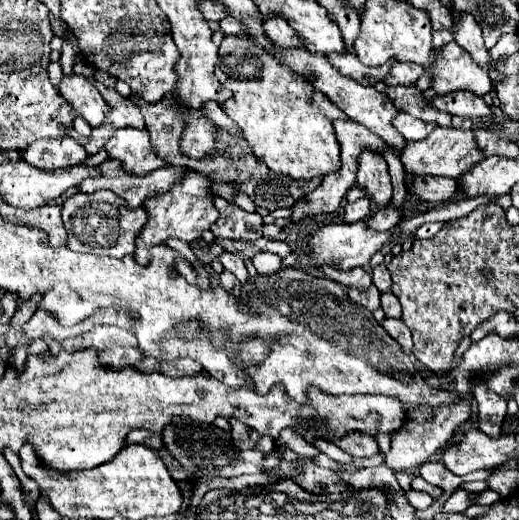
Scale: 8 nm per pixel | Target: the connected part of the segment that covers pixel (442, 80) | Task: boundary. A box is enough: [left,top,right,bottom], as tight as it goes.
[428,42,492,96]

